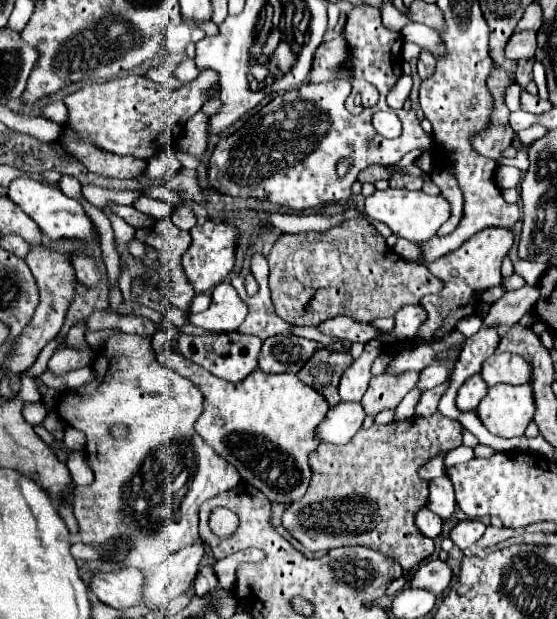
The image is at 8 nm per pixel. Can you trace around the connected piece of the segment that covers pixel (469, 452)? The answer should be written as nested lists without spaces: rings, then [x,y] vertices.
[[[460,446],[457,450],[450,451],[446,454],[444,464],[450,468],[454,465],[465,463],[474,458],[474,450],[471,447]]]

